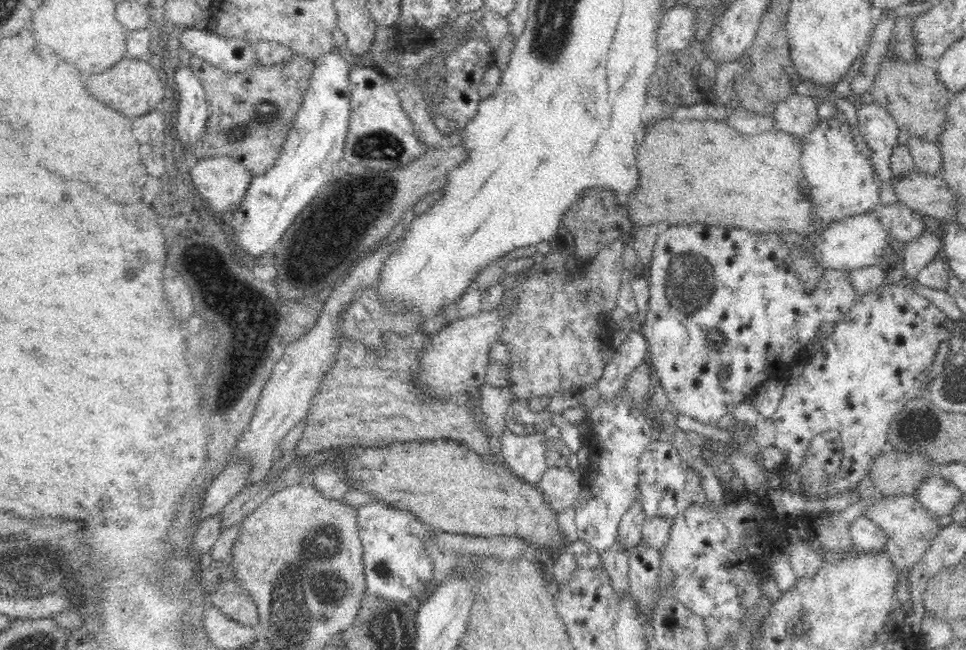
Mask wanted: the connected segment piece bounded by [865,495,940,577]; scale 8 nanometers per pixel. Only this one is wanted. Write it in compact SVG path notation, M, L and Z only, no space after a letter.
M889 495L882 501L874 503L874 506L866 512L865 517L872 520L880 527L887 538L888 554L892 556L896 567L900 570L901 577L910 574L910 568L916 566L928 548L932 545L939 533L938 517L926 511L926 508L918 501L918 496Z

